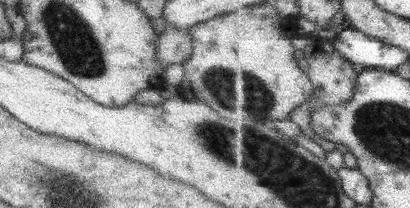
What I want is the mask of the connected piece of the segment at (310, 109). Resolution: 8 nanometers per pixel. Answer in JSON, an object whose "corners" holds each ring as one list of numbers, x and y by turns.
{"corners":[[312,41,311,44,304,46,303,48,295,49,295,55,298,66,300,66,304,71,304,74,313,81,315,92,314,99,312,101,307,101,295,112,292,112,289,119,299,126,300,131,306,138,316,142,316,144,322,147,325,152,334,151,337,143,320,137,320,135,317,135,312,129,313,113,320,108,348,104,349,101,352,101,355,96,360,69,344,60,332,43,321,44,320,42]]}

